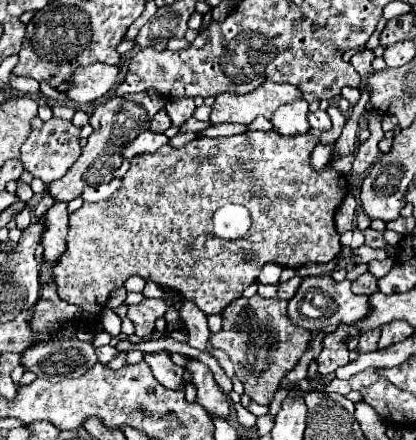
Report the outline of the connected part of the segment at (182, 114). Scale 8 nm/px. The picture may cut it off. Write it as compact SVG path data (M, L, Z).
M185 97L185 99L169 99L167 105L165 105L165 111L171 117L171 123L175 127L181 127L187 119L191 119L191 115L195 111L195 105L193 105L193 99L191 97Z

